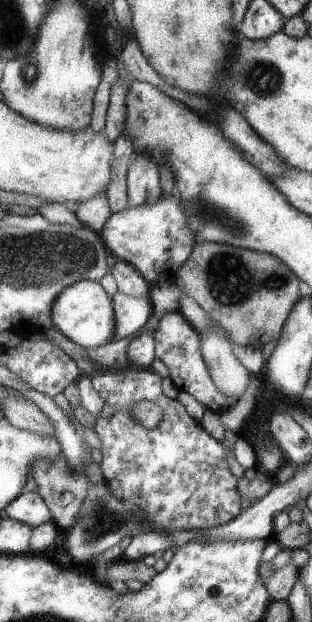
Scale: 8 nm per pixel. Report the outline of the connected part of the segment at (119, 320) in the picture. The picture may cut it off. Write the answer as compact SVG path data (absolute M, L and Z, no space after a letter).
M117 291L113 295L115 329L113 341L133 335L143 327L153 313L148 295L135 297Z

